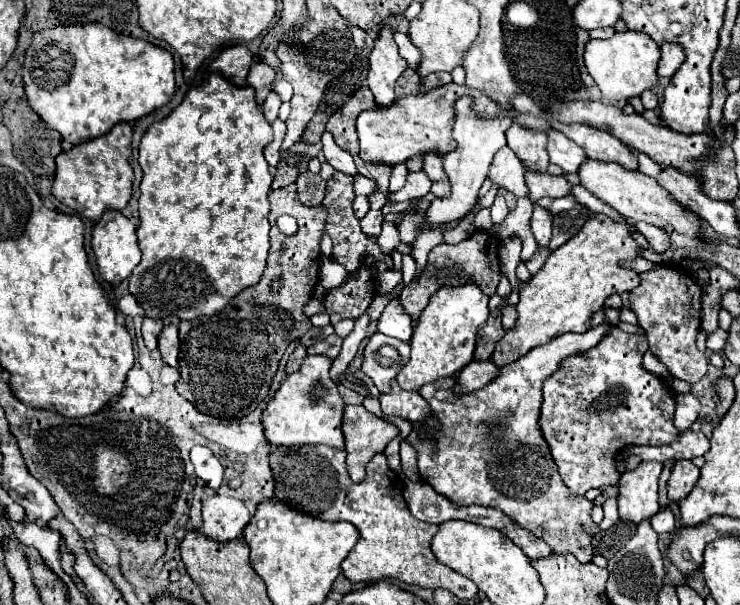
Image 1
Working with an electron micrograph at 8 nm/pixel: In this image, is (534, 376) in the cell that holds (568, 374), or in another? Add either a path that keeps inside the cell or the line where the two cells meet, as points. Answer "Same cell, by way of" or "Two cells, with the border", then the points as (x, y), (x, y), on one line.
Two cells, with the border (542, 431), (538, 420), (541, 414), (544, 382), (551, 375), (554, 375), (556, 370), (569, 357), (586, 353), (589, 349), (596, 347), (606, 335)

